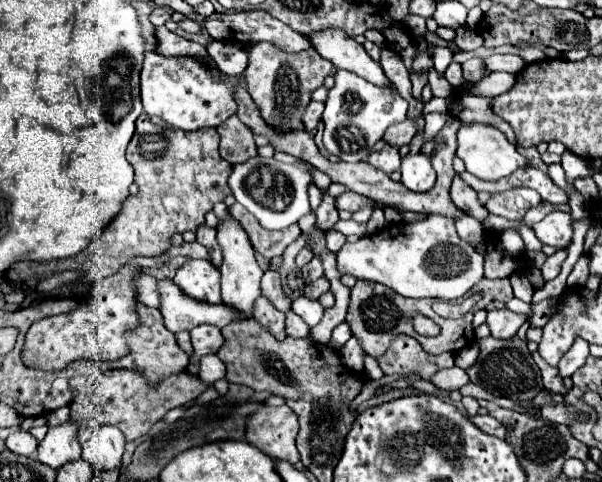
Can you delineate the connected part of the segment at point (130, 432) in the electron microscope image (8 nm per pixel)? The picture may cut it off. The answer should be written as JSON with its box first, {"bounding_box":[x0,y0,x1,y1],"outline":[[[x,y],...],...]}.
{"bounding_box":[72,370,206,440],"outline":[[[108,370],[104,372],[104,376],[98,380],[98,384],[86,392],[80,392],[72,406],[72,414],[74,420],[76,416],[92,416],[94,422],[106,424],[106,426],[116,426],[126,434],[126,440],[132,438],[140,438],[146,436],[148,430],[152,428],[152,424],[160,418],[164,418],[164,414],[176,406],[184,406],[190,400],[198,398],[202,392],[206,390],[206,384],[200,378],[190,376],[188,372],[182,372],[178,376],[170,376],[166,380],[162,380],[158,386],[150,388],[146,384],[146,378],[138,372],[132,370]]]}

